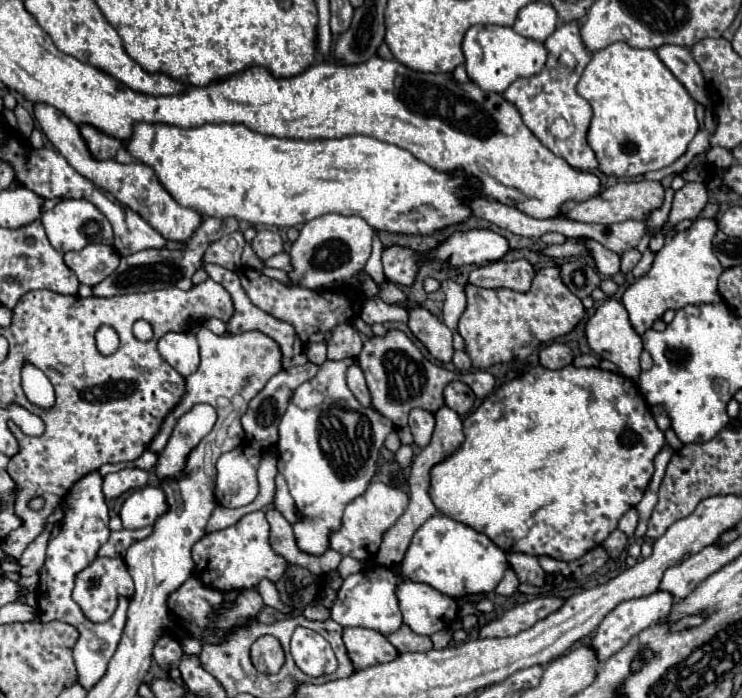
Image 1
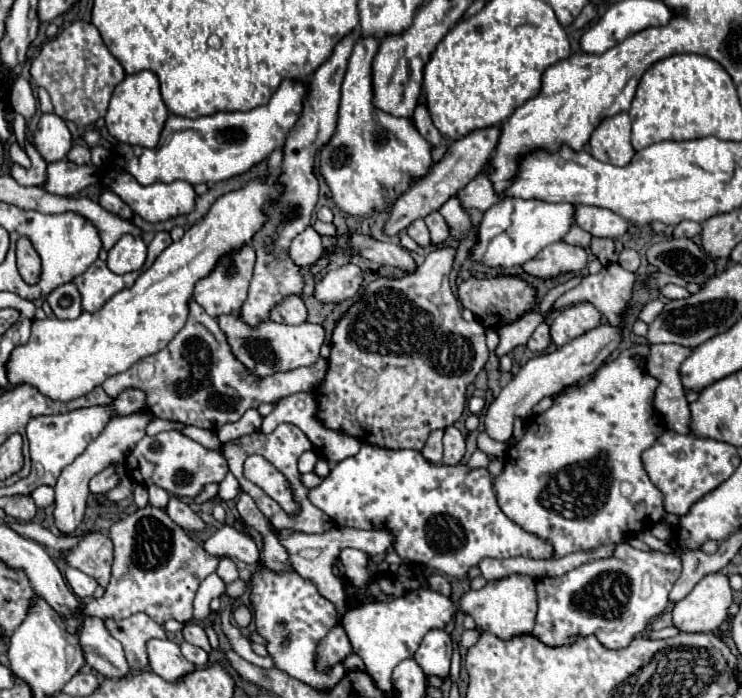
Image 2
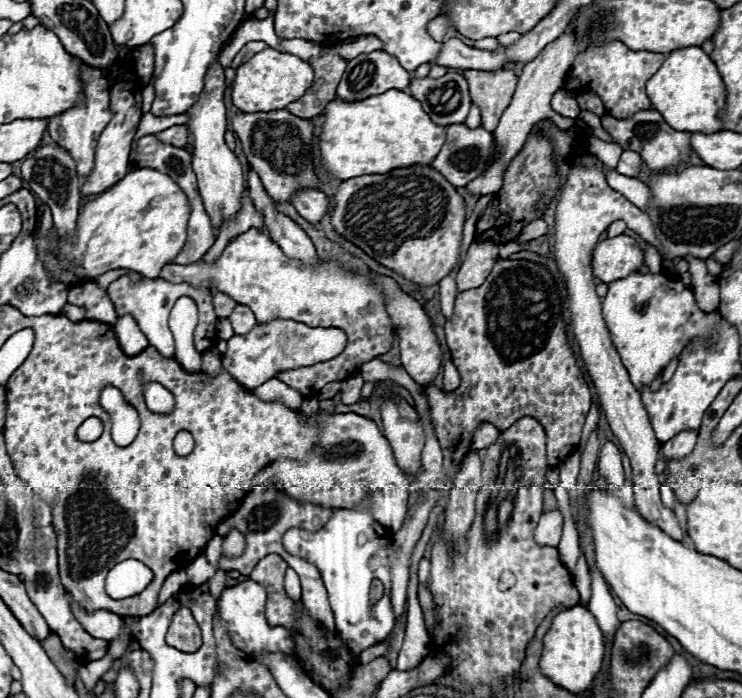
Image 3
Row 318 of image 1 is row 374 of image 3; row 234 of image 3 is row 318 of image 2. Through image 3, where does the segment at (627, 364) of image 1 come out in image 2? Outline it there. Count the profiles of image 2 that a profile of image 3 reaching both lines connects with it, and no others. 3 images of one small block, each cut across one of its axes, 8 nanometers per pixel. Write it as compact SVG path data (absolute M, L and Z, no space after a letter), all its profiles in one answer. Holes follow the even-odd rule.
M662 300L648 302L648 304L642 308L642 312L640 312L640 320L644 320L646 324L654 322L654 318L656 318L656 316L662 312L662 308L664 308L664 302L662 302ZM580 302L564 308L550 326L552 342L556 346L564 346L570 340L578 338L580 334L596 328L600 324L600 318L602 318L600 312L588 302Z

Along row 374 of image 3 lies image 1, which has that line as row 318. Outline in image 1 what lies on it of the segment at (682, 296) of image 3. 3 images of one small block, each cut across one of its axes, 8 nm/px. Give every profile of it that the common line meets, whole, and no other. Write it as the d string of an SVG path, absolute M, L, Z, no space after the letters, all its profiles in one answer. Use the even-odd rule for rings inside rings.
M696 218L694 224L668 238L664 248L656 254L650 272L638 278L622 296L622 304L630 314L630 322L638 334L652 328L656 318L662 318L668 308L682 308L688 304L708 304L720 302L718 294L718 276L722 274L722 266L712 252L712 238L718 232L718 224L714 218Z

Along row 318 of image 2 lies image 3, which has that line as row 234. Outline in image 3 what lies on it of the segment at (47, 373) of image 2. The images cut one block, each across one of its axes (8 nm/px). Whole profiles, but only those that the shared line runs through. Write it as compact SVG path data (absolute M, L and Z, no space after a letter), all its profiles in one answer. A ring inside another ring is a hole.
M140 168L126 174L98 198L80 206L74 240L58 236L56 230L36 236L38 260L42 262L50 282L58 282L62 272L70 272L82 282L118 268L140 272L144 278L158 278L162 266L170 264L186 242L188 216L190 204L178 184L162 172ZM52 246L56 246L70 264L62 266L54 256Z

